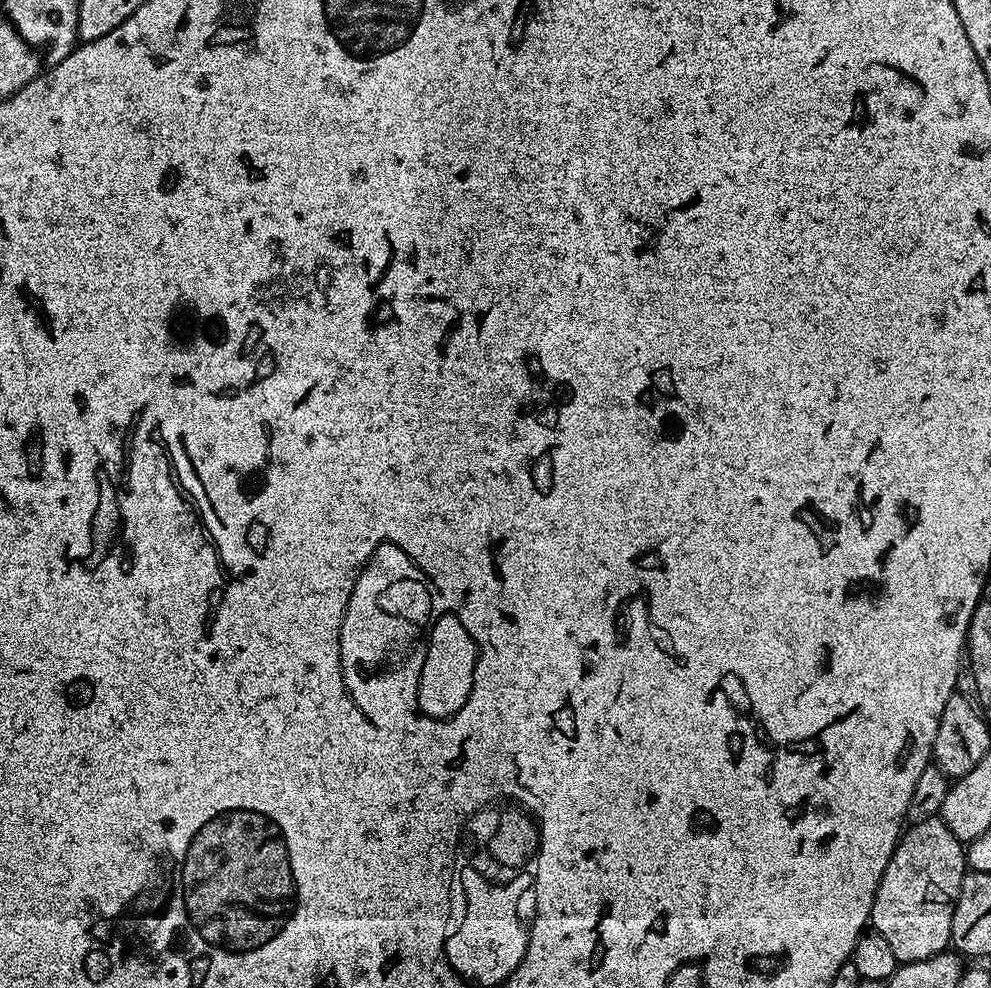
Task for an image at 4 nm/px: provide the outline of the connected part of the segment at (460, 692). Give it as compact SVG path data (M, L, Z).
M453 612L445 613L441 617L439 615L429 629L427 654L424 655L418 686L419 708L424 716L436 720L451 719L465 704L473 686L479 656L479 649L461 620Z

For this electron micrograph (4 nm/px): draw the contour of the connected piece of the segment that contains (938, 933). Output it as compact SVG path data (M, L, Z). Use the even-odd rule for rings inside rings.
M939 818L917 820L911 827L901 835L894 854L882 874L882 882L878 882L870 921L874 931L882 934L882 938L886 938L887 944L892 947L894 958L900 964L936 956L951 945L954 906L966 871L965 845L958 838L954 838L954 834L950 834L943 820Z

